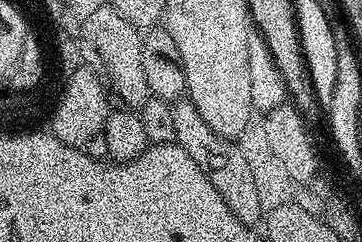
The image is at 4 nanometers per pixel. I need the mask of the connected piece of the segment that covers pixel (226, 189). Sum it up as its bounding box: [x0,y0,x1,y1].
[171,97,262,224]

